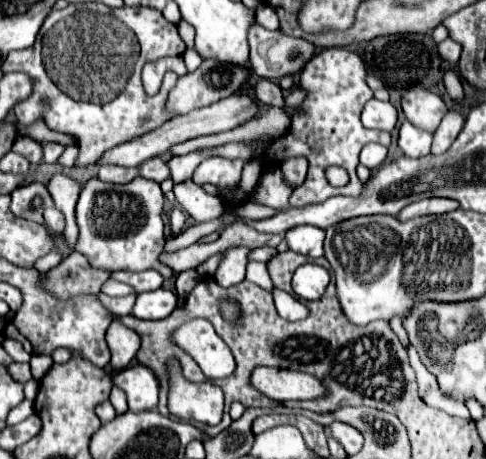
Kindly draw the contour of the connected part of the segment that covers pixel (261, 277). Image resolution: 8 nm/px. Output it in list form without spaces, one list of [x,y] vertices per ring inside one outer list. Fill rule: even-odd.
[[[249,261],[249,265],[247,265],[247,279],[253,281],[253,283],[259,283],[267,291],[273,289],[273,283],[271,283],[271,277],[267,273],[267,265],[265,263]]]

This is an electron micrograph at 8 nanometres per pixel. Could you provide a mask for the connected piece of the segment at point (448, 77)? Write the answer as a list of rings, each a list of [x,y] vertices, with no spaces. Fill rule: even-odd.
[[[447,71],[445,73],[445,87],[447,87],[447,93],[453,101],[461,103],[465,99],[465,93],[463,93],[463,87],[461,87],[461,81],[459,77],[453,77],[453,71]]]

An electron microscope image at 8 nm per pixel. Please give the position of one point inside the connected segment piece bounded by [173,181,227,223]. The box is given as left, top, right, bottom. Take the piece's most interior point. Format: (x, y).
(191, 197)

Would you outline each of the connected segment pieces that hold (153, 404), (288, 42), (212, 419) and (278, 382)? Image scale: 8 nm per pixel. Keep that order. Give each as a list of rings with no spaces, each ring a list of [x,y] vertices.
[[[143,365],[127,367],[113,375],[113,385],[121,387],[129,399],[129,411],[155,411],[157,409],[157,395],[159,383],[151,369]]]
[[[257,23],[249,31],[249,45],[251,69],[265,79],[297,75],[315,55],[313,43],[289,37],[281,31],[267,31]]]
[[[177,359],[167,361],[169,369],[169,413],[179,419],[193,419],[203,425],[217,425],[223,415],[223,391],[215,383],[191,383],[183,377]]]
[[[257,367],[251,373],[251,385],[275,401],[287,399],[315,399],[325,393],[319,379],[307,373],[285,371],[273,367]]]

